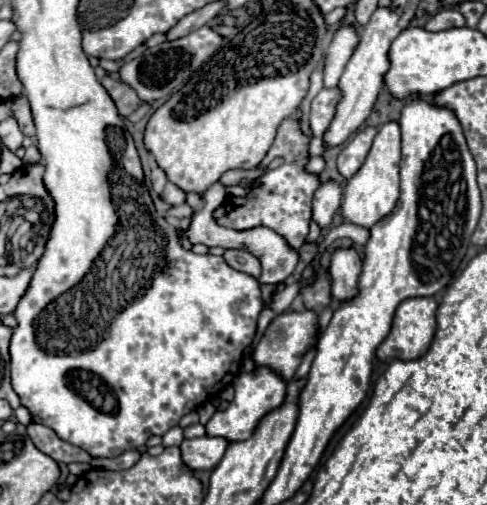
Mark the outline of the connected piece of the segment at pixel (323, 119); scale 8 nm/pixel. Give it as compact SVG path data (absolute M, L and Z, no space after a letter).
M334 86L334 88L322 88L318 96L312 100L310 126L312 126L314 136L322 136L328 130L330 122L334 120L340 98L342 98L342 92L338 86Z

